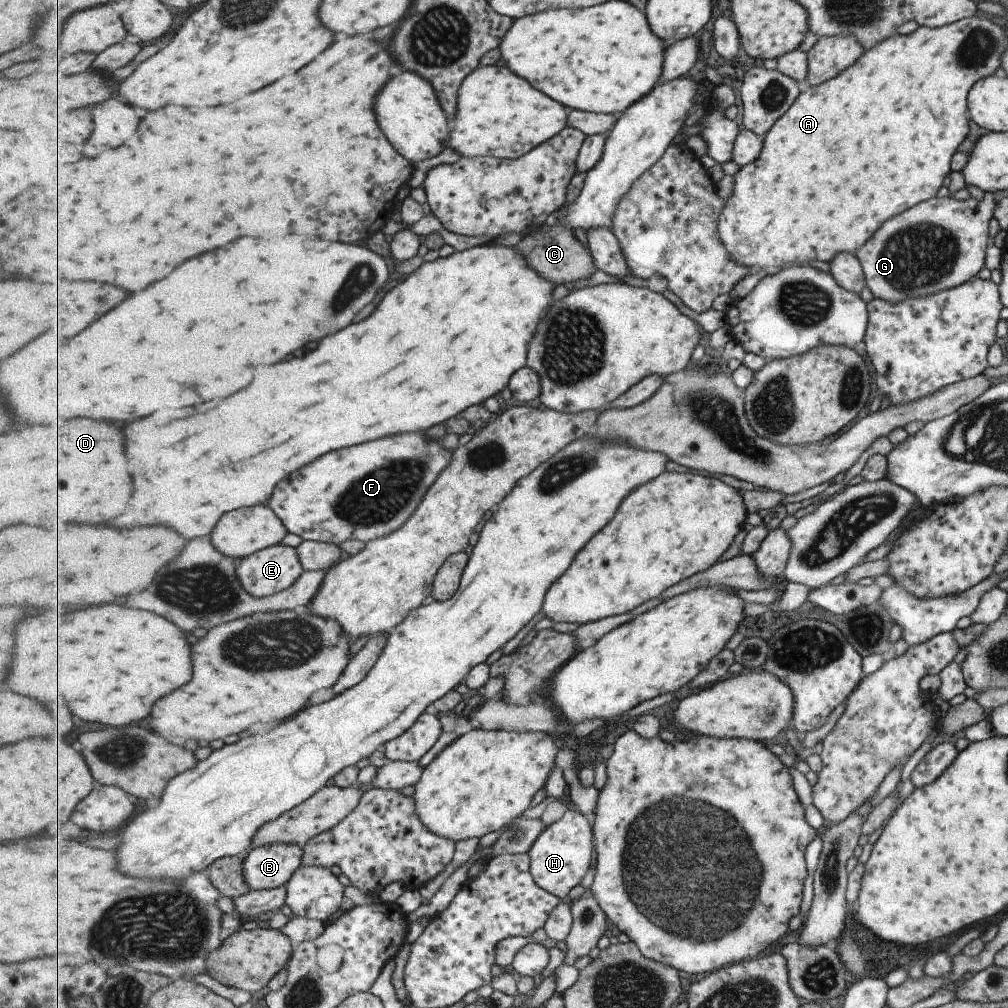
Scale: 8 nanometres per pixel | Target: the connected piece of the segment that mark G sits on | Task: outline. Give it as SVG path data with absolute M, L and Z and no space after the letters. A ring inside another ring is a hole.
M983 192L980 199L931 197L883 222L879 232L854 253L873 298L901 302L905 298L935 294L975 278L984 266L985 250L990 243L987 223L993 217L994 208L993 192Z

